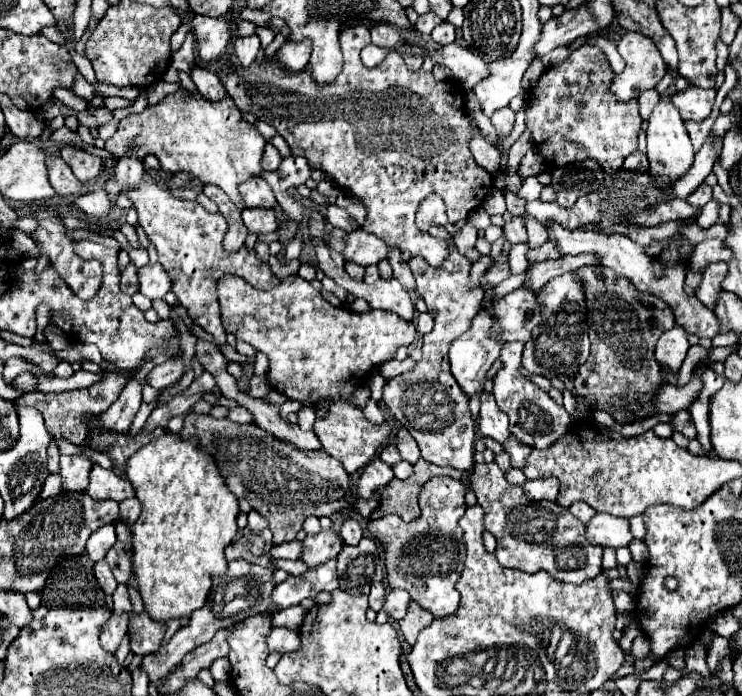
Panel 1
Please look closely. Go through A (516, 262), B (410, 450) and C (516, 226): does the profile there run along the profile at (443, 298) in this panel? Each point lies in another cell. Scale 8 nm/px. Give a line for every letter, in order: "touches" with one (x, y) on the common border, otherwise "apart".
A: apart
B: touches (413, 438)
C: apart

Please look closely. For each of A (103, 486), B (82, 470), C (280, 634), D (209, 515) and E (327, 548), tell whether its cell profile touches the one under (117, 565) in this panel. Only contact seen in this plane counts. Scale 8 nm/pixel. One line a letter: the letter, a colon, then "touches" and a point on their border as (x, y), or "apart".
A: apart
B: apart
C: apart
D: touches (132, 564)
E: apart

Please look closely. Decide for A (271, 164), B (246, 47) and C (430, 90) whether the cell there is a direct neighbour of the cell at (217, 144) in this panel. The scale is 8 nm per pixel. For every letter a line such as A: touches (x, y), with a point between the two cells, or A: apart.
A: touches (261, 157)
B: apart
C: touches (234, 102)

